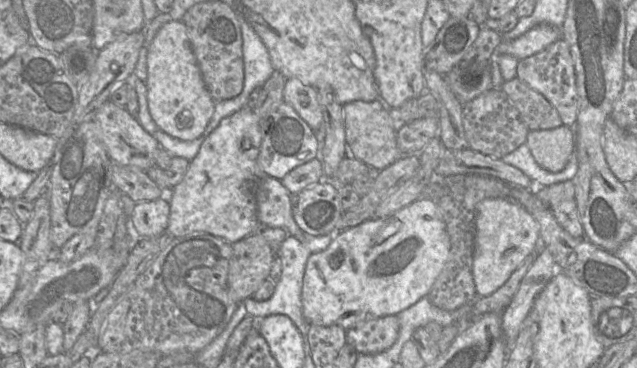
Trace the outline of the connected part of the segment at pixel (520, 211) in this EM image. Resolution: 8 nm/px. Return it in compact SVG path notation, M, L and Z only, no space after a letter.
M505 198L482 200L475 208L473 279L478 296L486 297L498 290L535 250L539 237L539 224L516 201Z

